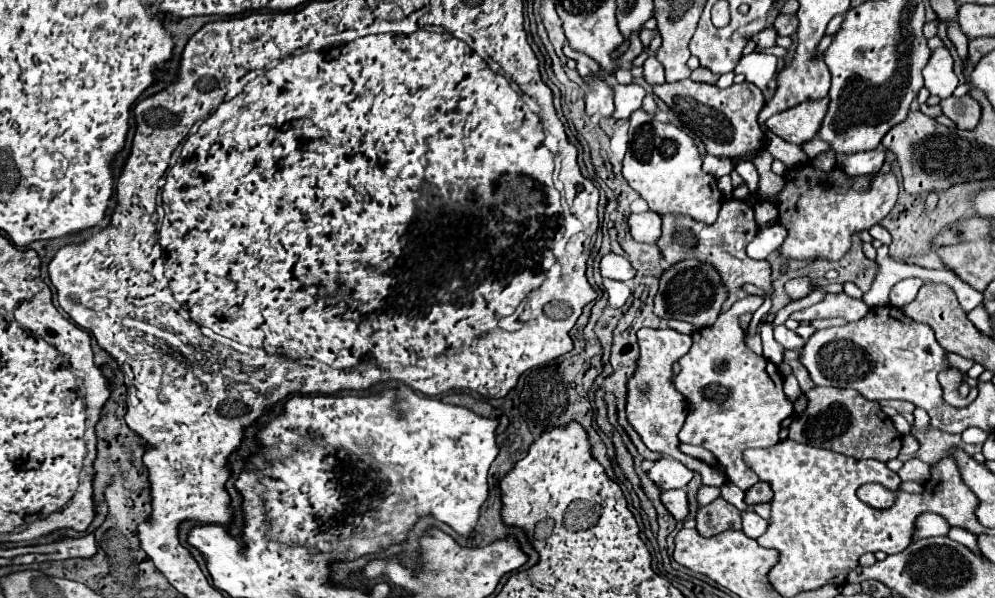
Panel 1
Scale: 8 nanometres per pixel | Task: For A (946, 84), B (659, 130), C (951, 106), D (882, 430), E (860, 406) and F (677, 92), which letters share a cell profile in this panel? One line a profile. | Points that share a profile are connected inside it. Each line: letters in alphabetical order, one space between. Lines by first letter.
A
B
C
D E
F

